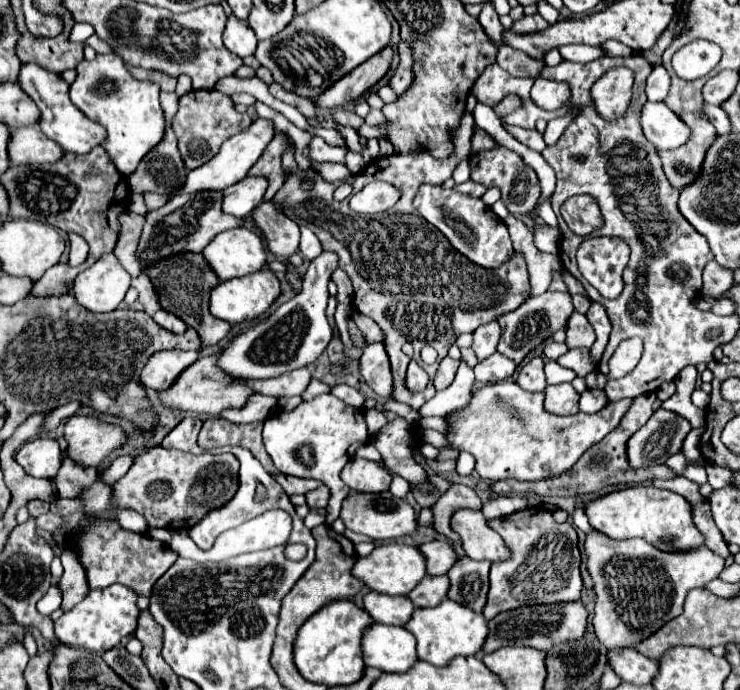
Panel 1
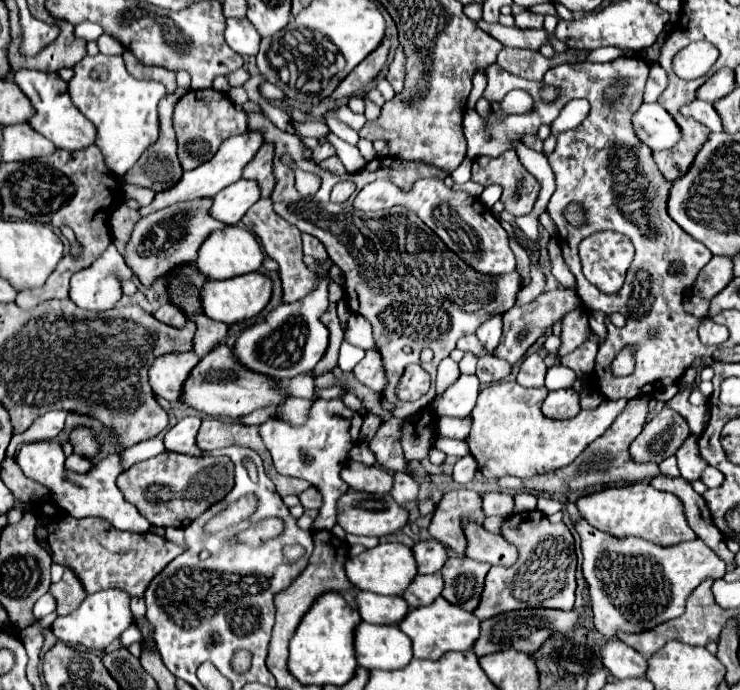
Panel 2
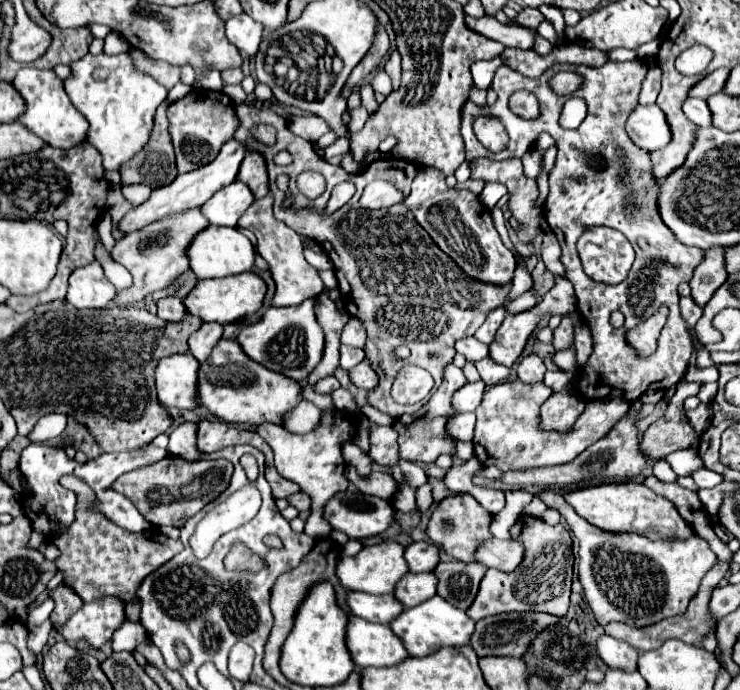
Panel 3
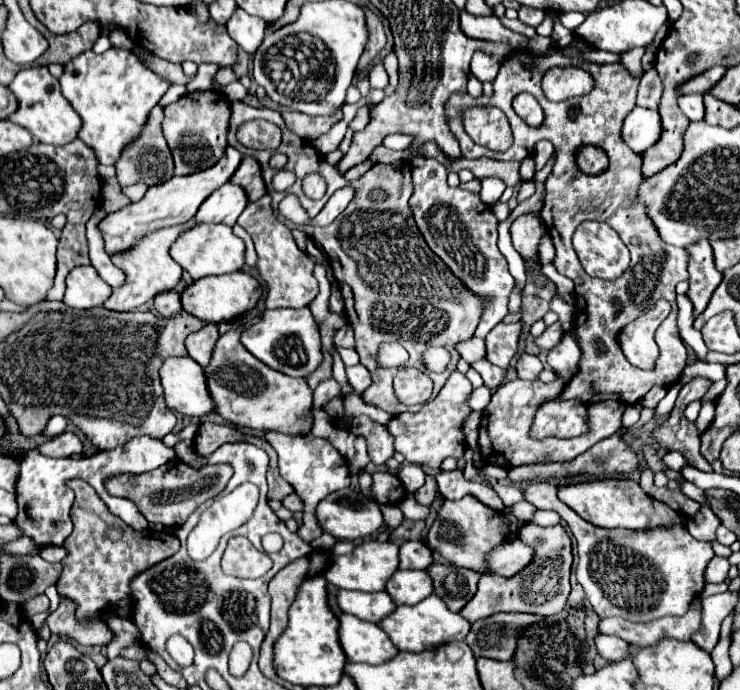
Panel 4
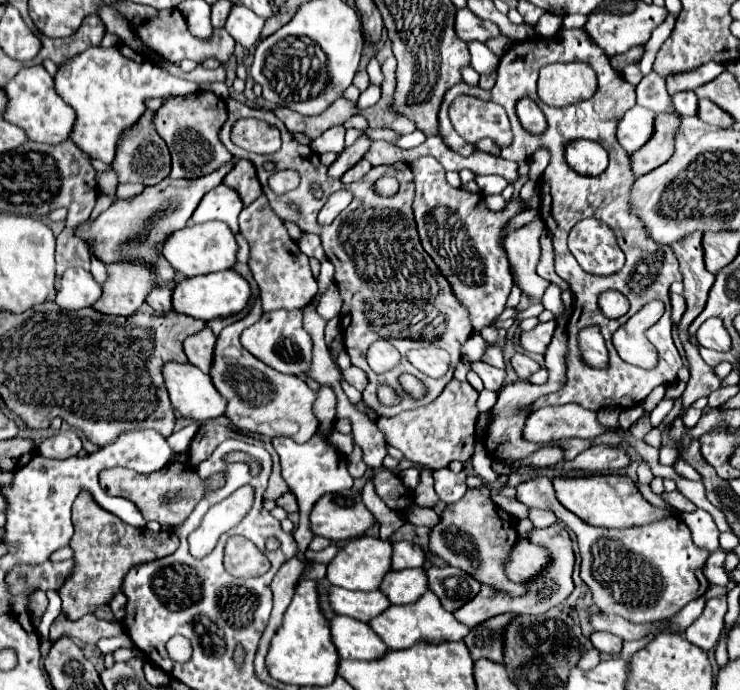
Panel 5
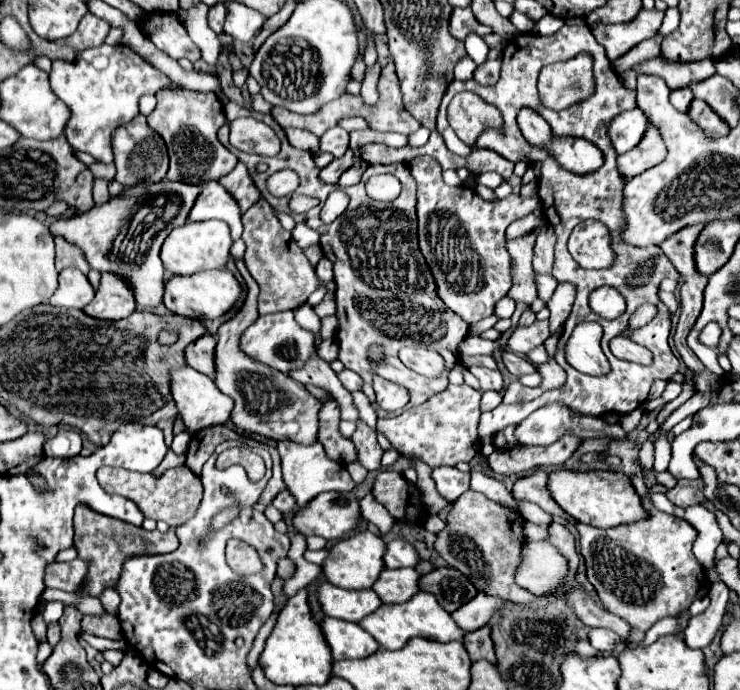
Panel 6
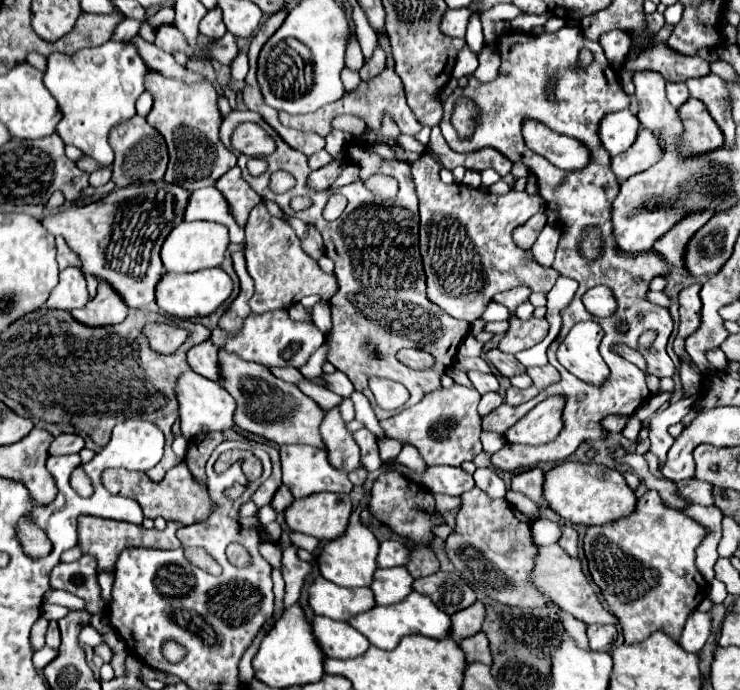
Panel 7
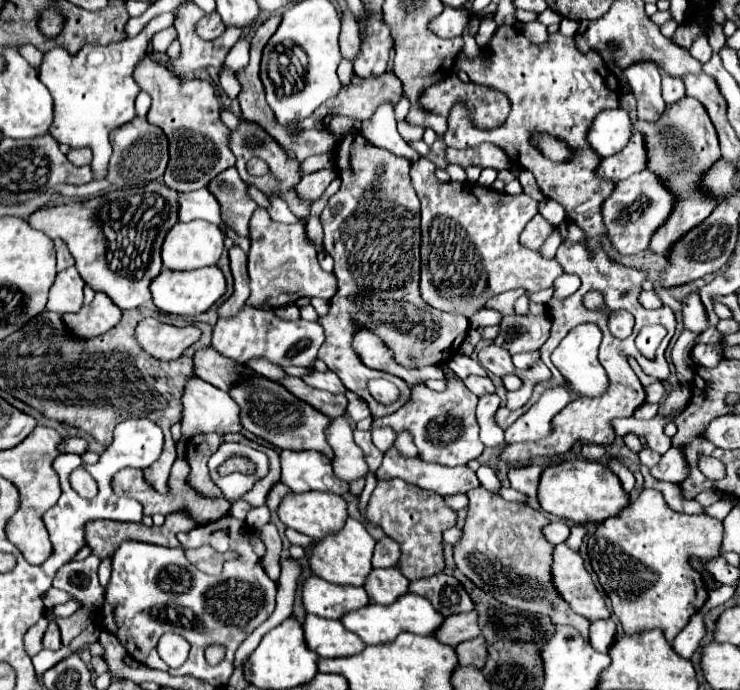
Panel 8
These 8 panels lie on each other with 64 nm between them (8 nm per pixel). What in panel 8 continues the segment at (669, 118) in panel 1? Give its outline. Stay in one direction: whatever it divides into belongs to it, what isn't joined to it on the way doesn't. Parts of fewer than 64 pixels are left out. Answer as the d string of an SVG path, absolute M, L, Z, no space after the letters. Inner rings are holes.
M624 108L602 110L588 134L590 146L604 158L620 152L632 136L632 120Z

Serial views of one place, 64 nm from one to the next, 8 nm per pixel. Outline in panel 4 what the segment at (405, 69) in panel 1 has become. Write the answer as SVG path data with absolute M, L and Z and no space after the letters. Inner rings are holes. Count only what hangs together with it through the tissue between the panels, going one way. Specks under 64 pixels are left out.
M390 52L390 54L386 56L386 60L384 60L384 68L386 68L388 76L390 76L390 84L388 84L388 88L386 88L384 92L386 92L386 94L392 94L392 92L395 92L396 86L398 86L399 80L399 62L394 52Z

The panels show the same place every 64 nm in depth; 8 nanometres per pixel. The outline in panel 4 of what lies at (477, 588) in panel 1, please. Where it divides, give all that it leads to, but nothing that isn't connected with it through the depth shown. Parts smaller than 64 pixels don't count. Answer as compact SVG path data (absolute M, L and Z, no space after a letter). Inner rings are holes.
M432 564L428 568L434 580L434 592L448 604L452 612L460 612L476 594L480 572L456 568L452 564Z

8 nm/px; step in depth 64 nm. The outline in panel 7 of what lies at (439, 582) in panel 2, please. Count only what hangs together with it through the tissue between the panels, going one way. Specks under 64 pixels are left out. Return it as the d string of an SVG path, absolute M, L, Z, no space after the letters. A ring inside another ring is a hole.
M378 568L372 582L376 604L390 606L402 602L412 592L412 574L406 568Z

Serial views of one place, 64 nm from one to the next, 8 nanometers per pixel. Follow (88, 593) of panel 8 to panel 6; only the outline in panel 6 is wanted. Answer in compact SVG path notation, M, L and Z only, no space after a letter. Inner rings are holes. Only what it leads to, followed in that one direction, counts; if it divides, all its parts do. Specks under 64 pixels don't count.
M80 558L70 560L70 562L52 562L44 570L44 584L46 588L60 588L66 592L76 592L78 586L82 586L86 570L88 566Z

